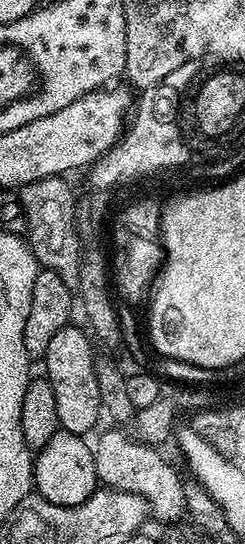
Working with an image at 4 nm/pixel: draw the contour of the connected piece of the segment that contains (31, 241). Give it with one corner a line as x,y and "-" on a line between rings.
55,175
27,183
19,188
20,204
28,222
26,242
43,270
58,273
70,288
78,285
80,268
80,232
76,229
78,202
67,178

